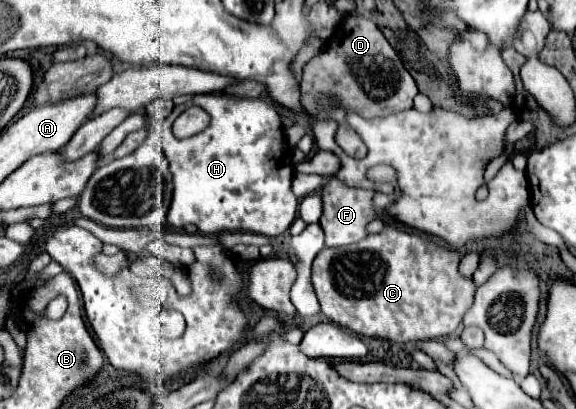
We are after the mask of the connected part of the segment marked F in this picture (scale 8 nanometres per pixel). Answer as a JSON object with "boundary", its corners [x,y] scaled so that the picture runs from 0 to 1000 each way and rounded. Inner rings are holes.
{"boundary":[[[571,435],[561,455],[561,528],[554,538],[561,567],[564,567],[564,601],[585,606],[602,601],[623,587],[634,587],[641,577],[637,548],[655,533],[655,513],[648,504],[648,465],[634,460],[609,460],[595,450],[589,435]]]}

